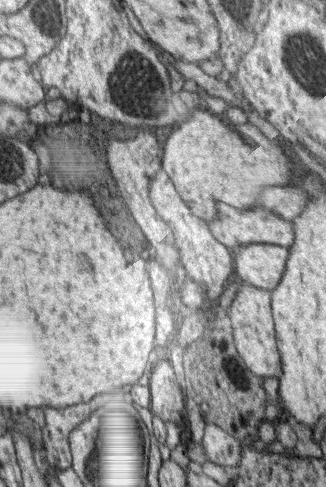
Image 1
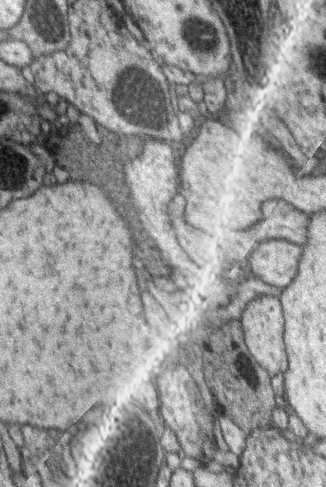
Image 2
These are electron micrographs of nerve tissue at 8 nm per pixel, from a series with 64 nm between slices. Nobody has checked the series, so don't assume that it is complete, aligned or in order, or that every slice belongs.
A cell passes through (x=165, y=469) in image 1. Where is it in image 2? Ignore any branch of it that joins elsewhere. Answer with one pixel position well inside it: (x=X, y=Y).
(x=182, y=484)

